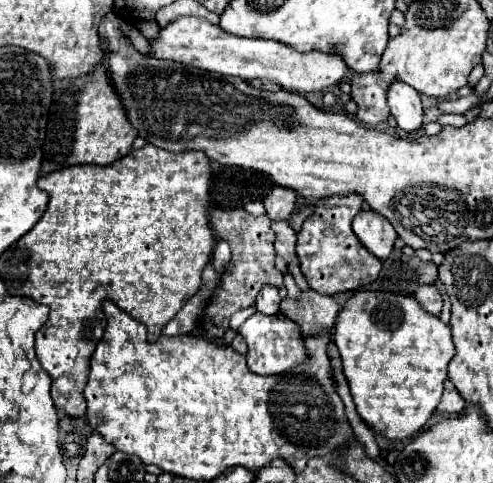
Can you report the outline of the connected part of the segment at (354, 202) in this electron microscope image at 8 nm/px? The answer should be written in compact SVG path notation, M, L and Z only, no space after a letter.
M359 194L321 198L315 204L315 212L303 222L303 228L297 234L297 256L301 272L307 278L307 284L319 294L333 296L337 292L357 290L365 284L371 284L379 276L381 260L367 252L367 248L361 246L359 238L351 230L351 222L361 210L361 204L363 198Z

